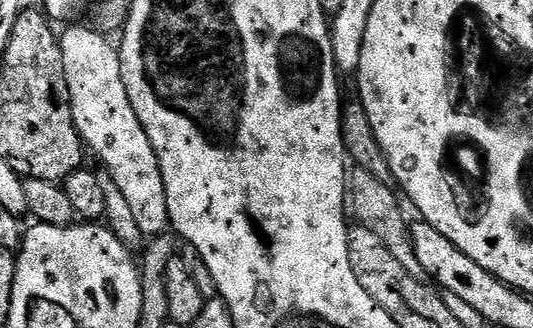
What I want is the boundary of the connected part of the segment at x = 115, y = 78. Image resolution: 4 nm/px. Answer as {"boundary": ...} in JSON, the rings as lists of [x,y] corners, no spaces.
{"boundary":[[[73,24],[59,34],[68,102],[72,104],[71,120],[81,142],[92,148],[93,155],[104,164],[103,172],[112,178],[130,203],[143,236],[148,239],[161,236],[170,222],[160,160],[126,95],[117,46],[113,42],[111,45],[108,42],[111,40],[105,34],[97,33],[95,28],[80,24]]]}

